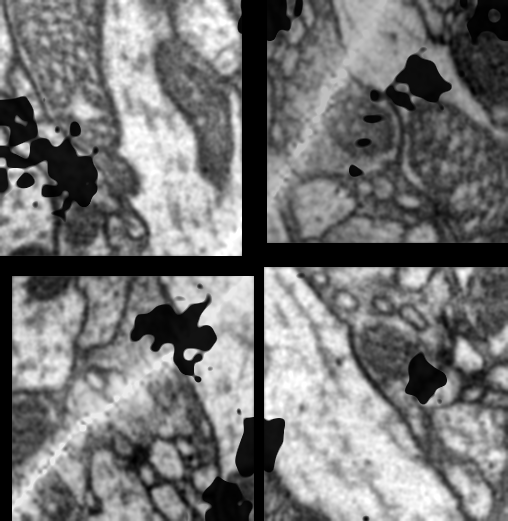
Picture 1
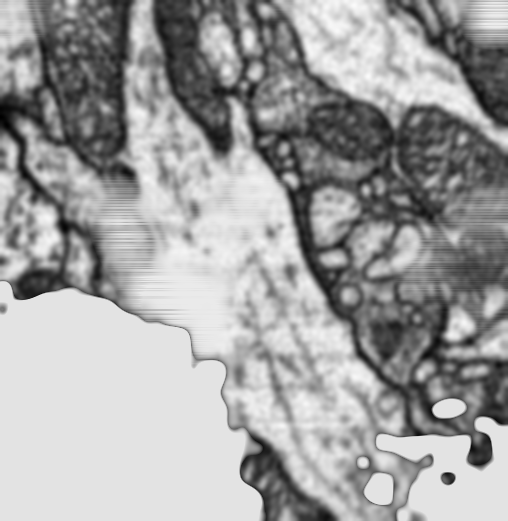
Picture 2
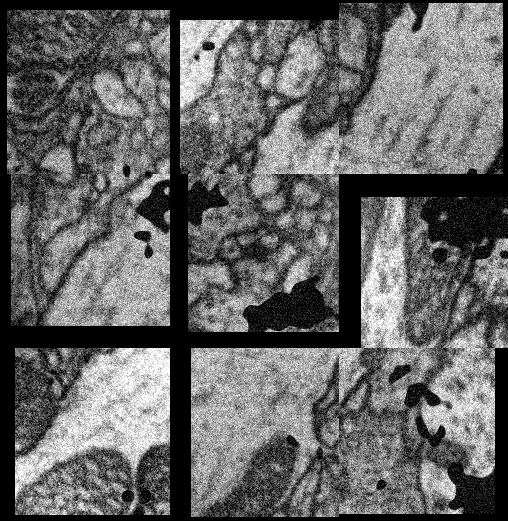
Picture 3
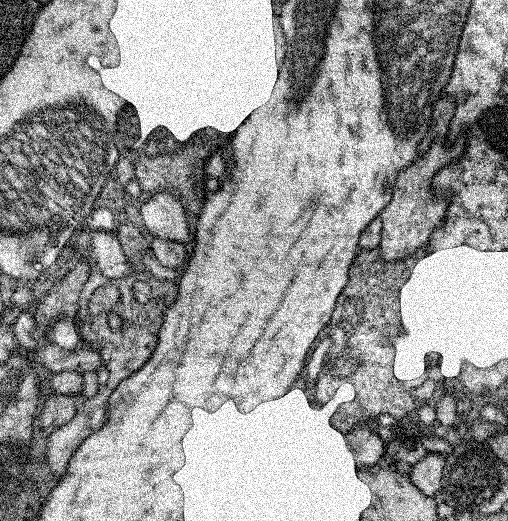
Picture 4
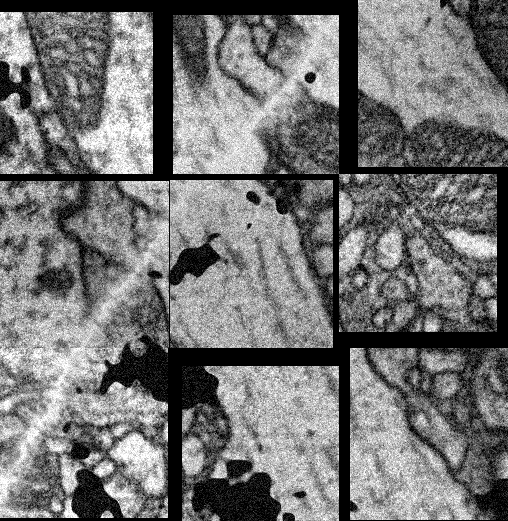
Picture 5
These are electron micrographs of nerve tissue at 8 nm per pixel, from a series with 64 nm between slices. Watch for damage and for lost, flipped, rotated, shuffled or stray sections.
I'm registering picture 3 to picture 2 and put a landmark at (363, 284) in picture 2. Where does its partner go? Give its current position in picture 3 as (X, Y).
(148, 125)

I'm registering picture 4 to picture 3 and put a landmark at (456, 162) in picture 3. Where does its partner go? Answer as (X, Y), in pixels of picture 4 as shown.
(287, 326)

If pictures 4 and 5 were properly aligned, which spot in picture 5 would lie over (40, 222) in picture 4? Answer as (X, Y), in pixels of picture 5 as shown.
(463, 217)

